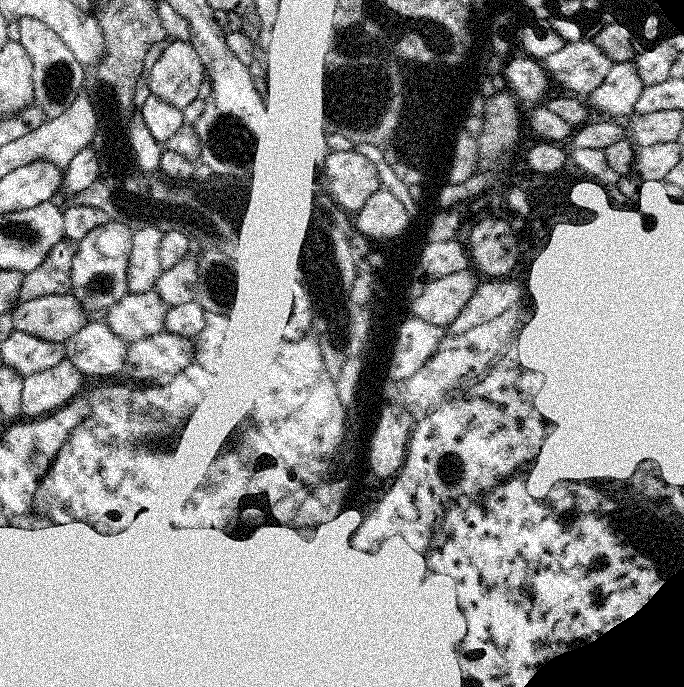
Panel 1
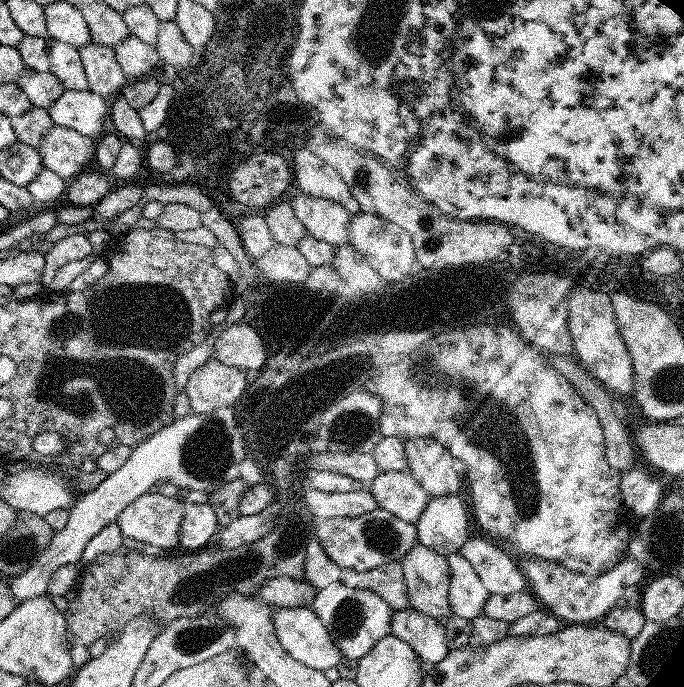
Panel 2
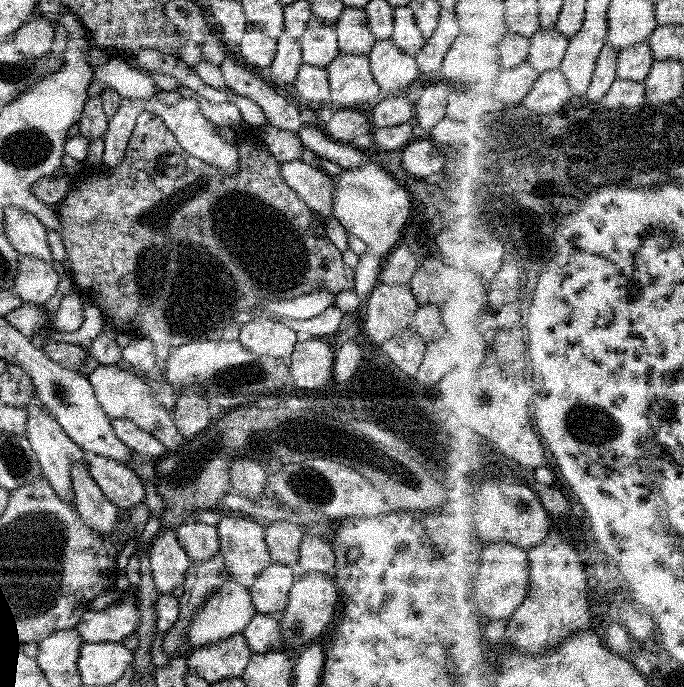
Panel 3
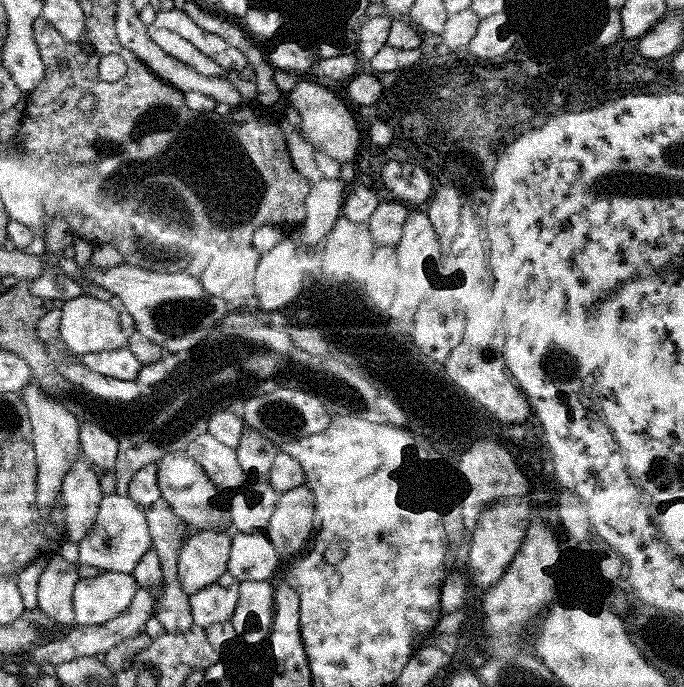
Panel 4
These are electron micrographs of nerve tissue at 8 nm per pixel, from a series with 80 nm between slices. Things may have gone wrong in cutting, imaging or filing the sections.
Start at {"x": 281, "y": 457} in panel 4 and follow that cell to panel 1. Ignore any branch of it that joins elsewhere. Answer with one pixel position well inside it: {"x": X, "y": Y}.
{"x": 185, "y": 320}

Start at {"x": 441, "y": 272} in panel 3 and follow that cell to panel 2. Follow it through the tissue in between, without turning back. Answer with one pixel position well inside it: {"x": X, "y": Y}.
{"x": 285, "y": 226}

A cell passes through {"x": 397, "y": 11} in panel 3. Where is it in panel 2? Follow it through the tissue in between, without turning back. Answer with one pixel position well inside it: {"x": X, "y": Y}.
{"x": 43, "y": 88}

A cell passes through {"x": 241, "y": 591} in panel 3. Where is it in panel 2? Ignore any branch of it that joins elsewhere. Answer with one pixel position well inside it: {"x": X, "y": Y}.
{"x": 426, "y": 571}

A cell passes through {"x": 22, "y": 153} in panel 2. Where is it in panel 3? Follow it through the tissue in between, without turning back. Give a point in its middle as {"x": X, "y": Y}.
{"x": 319, "y": 43}

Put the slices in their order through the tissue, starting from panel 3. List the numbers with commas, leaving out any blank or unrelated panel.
3, 4, 1, 2

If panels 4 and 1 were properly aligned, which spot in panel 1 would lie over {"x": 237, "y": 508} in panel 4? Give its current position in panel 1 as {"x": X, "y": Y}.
{"x": 118, "y": 306}

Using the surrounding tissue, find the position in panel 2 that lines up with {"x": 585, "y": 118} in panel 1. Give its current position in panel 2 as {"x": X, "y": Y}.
{"x": 110, "y": 132}

